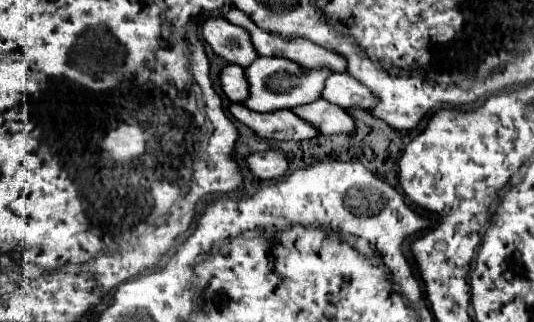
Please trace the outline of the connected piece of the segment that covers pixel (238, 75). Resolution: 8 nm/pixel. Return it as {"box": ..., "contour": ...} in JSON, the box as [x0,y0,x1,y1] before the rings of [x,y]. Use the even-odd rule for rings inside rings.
{"box":[220,64,250,102],"contour":[[[232,64],[226,66],[220,74],[220,82],[222,82],[222,90],[224,94],[232,100],[232,102],[244,102],[250,94],[250,86],[244,74],[244,68]]]}

